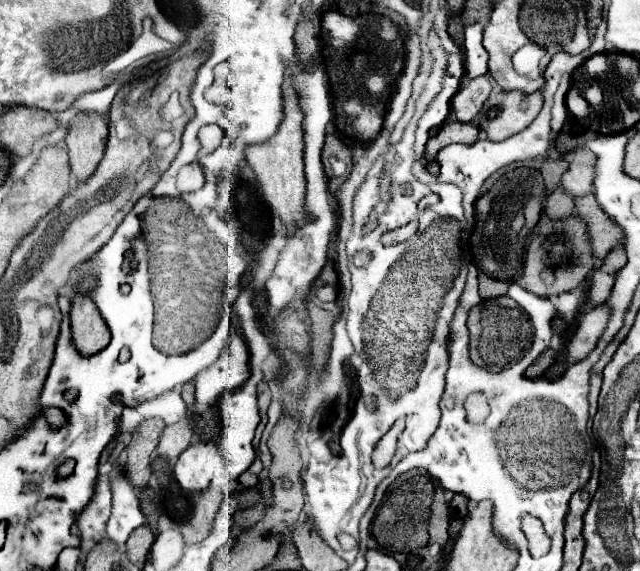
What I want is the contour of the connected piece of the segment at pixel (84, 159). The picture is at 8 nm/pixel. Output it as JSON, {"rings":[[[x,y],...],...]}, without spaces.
{"rings":[[[79,114],[69,126],[69,166],[77,184],[83,184],[99,166],[107,144],[107,122],[97,114]]]}

